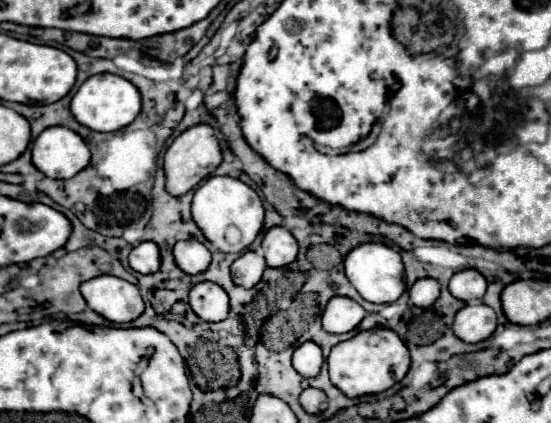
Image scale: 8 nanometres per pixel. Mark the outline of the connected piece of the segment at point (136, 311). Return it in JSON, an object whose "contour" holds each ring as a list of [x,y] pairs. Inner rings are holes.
{"contour":[[[113,275],[89,279],[81,285],[81,295],[95,313],[111,323],[129,323],[145,309],[139,287],[125,279],[115,279]]]}

